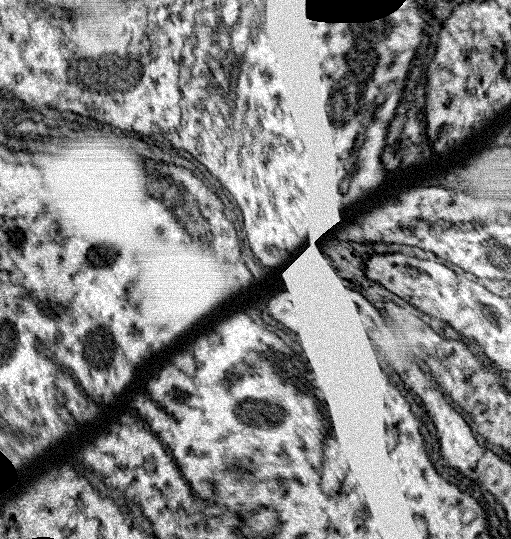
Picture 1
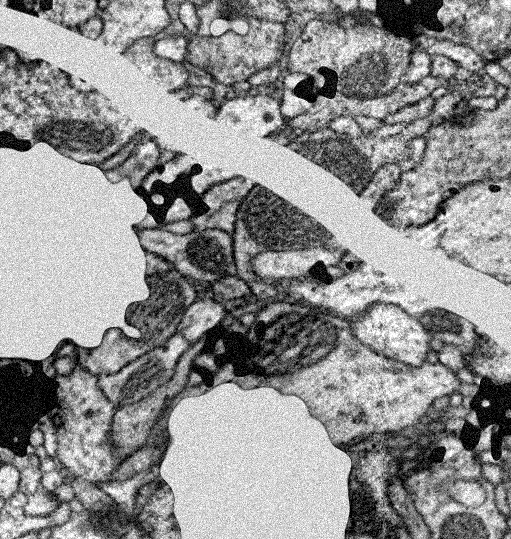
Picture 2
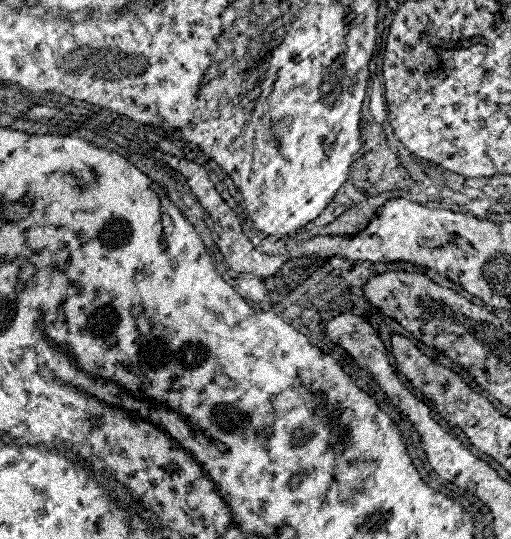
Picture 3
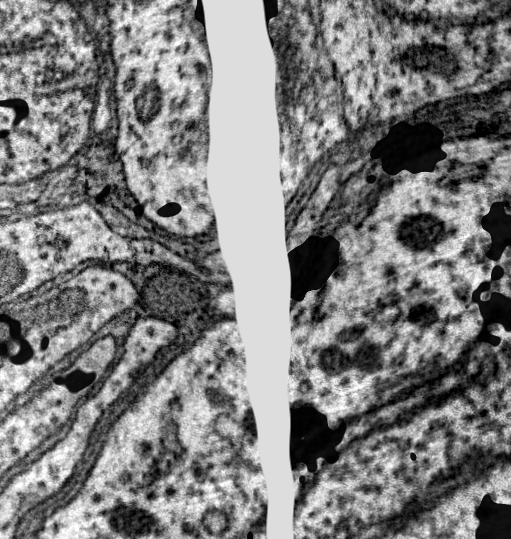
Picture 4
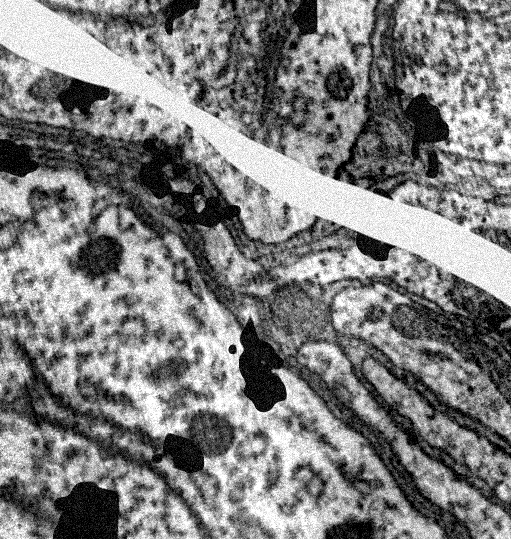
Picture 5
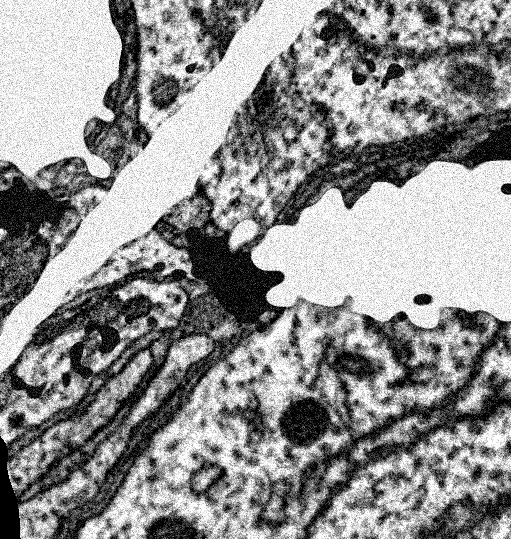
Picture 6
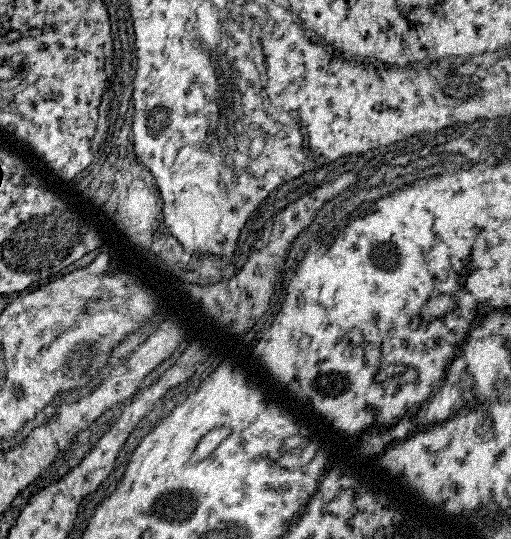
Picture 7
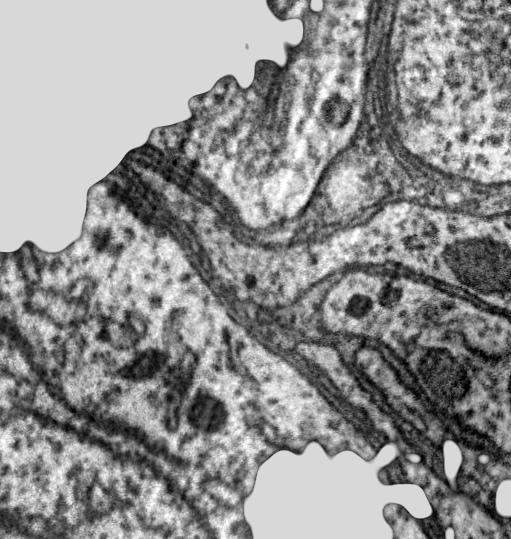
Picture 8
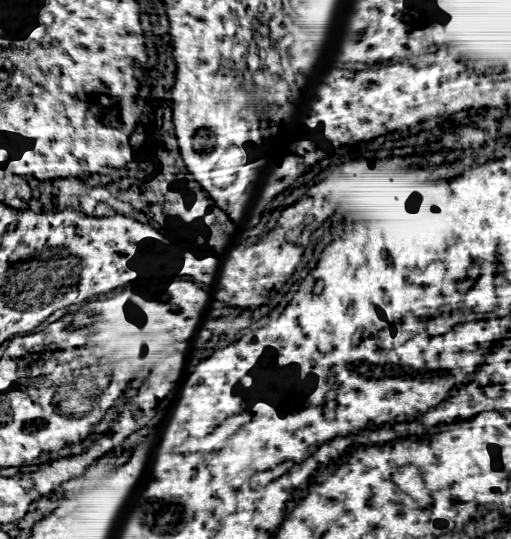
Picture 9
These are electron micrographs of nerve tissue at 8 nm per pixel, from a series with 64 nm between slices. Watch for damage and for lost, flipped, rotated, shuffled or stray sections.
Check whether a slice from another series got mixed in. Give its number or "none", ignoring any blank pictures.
2

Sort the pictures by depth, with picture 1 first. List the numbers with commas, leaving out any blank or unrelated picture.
1, 3, 4, 5, 6, 7, 8, 9

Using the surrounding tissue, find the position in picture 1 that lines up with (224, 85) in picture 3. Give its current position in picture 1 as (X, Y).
(202, 95)

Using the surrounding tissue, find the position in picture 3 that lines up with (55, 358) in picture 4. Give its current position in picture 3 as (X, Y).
(448, 362)

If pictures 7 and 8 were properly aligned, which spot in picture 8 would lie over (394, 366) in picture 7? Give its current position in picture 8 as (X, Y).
(95, 356)

